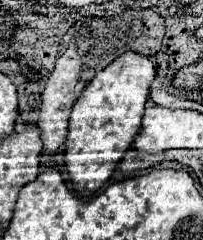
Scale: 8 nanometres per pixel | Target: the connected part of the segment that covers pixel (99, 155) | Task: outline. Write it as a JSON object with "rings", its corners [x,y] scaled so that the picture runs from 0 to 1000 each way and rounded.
{"rings":[[[616,213],[517,288],[478,296],[448,346],[409,371],[350,463],[340,563],[320,596],[330,721],[399,821],[448,821],[478,788],[498,788],[567,713],[576,679],[606,663],[606,638],[645,613],[675,546],[695,538],[695,488],[714,429],[734,421],[764,313],[773,288],[734,238]]]}

